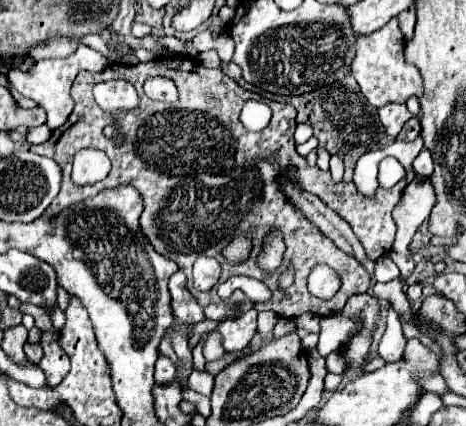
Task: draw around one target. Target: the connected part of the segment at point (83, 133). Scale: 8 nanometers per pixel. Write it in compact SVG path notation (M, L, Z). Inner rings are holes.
M174 56L176 64L172 64L172 58L154 58L150 62L140 62L136 66L126 64L108 64L104 72L80 72L72 86L72 100L76 102L70 116L78 116L74 120L68 120L62 128L56 128L52 136L44 144L28 144L24 140L24 146L40 156L54 158L60 162L64 170L64 186L60 194L54 198L54 202L44 210L42 216L56 218L64 208L84 202L86 198L96 196L100 190L116 188L120 184L132 184L144 202L144 212L140 216L140 230L148 238L148 242L154 246L154 250L178 264L182 272L188 276L188 290L198 300L198 304L204 308L206 318L210 320L222 320L228 316L236 304L224 302L216 296L216 290L200 292L192 286L192 262L196 256L206 254L216 258L224 266L224 274L220 276L220 282L224 278L230 278L234 274L254 276L260 278L270 290L272 298L264 304L238 304L238 312L246 312L250 308L272 310L282 318L296 318L304 312L316 312L320 316L336 314L342 310L344 302L354 296L362 294L370 286L370 274L364 270L364 266L350 254L336 248L336 244L326 238L314 224L310 224L300 210L296 210L278 188L278 176L284 170L280 162L280 150L272 154L266 154L266 146L262 144L260 136L254 136L246 132L238 120L242 102L248 98L256 98L266 102L268 106L274 106L272 116L274 118L290 118L290 132L296 130L296 108L286 104L286 110L278 110L276 102L262 98L256 92L244 90L238 86L232 78L228 78L222 68L206 68L198 60L190 56ZM148 76L166 76L172 78L180 90L180 100L174 104L162 104L152 102L146 98L142 84ZM122 78L136 86L140 94L140 106L128 114L104 114L92 96L92 88L98 82ZM206 96L212 96L216 102L208 104ZM106 124L114 124L118 134L122 136L120 142L114 138L102 136L102 128ZM82 148L96 148L106 152L106 156L112 162L112 170L106 180L94 184L94 186L74 186L70 180L72 172L72 158ZM278 226L284 232L286 240L286 266L294 270L294 284L288 288L278 288L280 274L264 274L256 270L252 260L232 264L222 256L222 250L240 234L252 234L254 246L258 246L262 234L266 228ZM316 264L326 264L336 274L340 274L342 286L340 290L330 298L322 300L308 292L306 278L310 270Z

